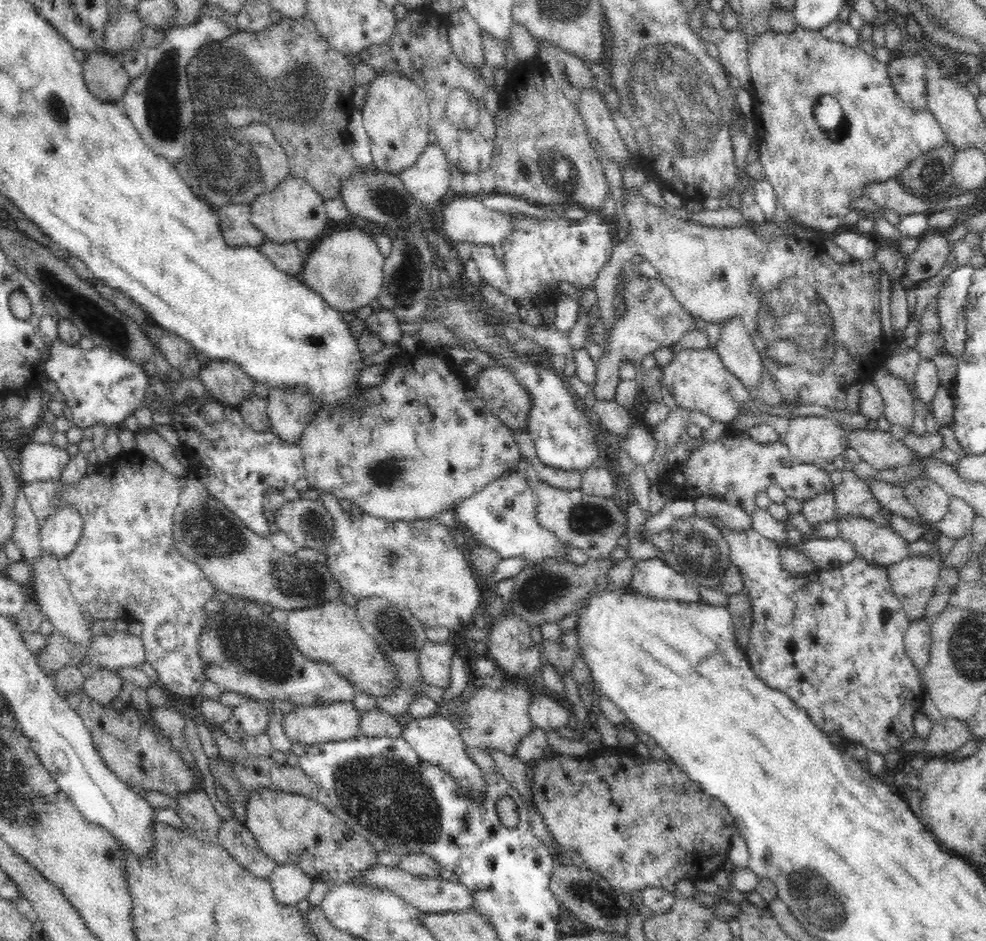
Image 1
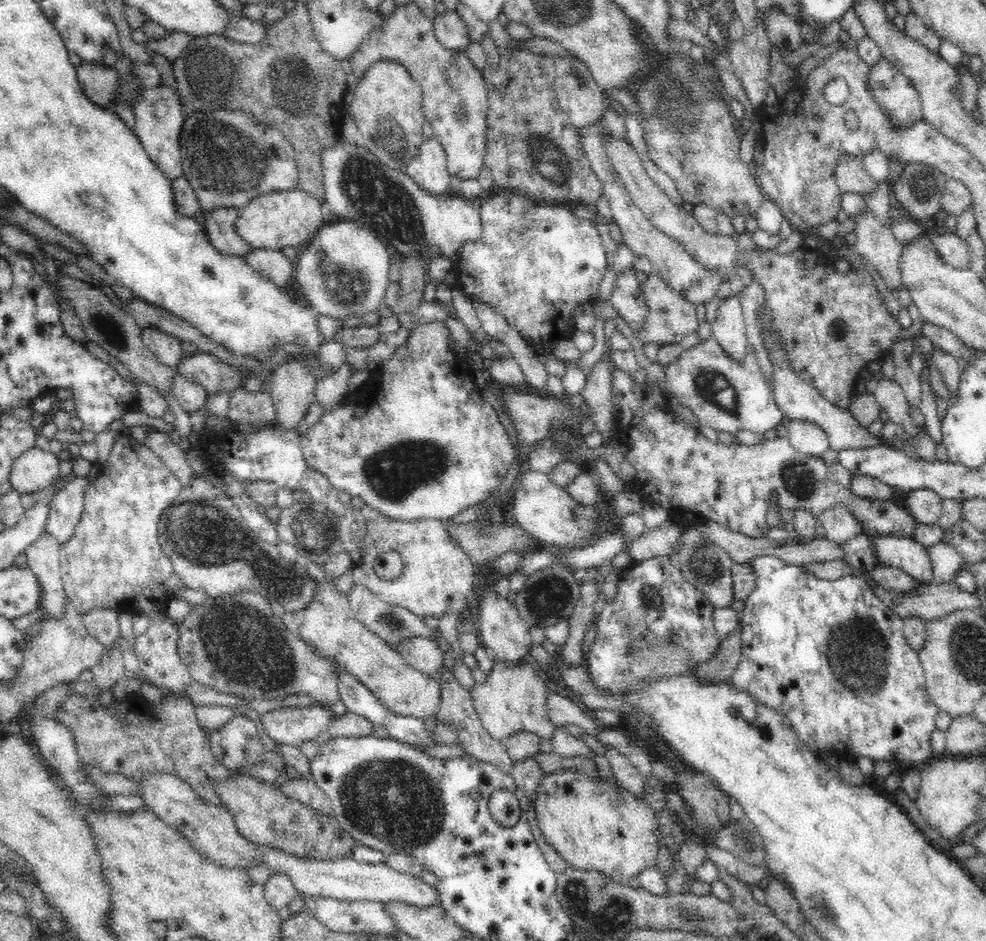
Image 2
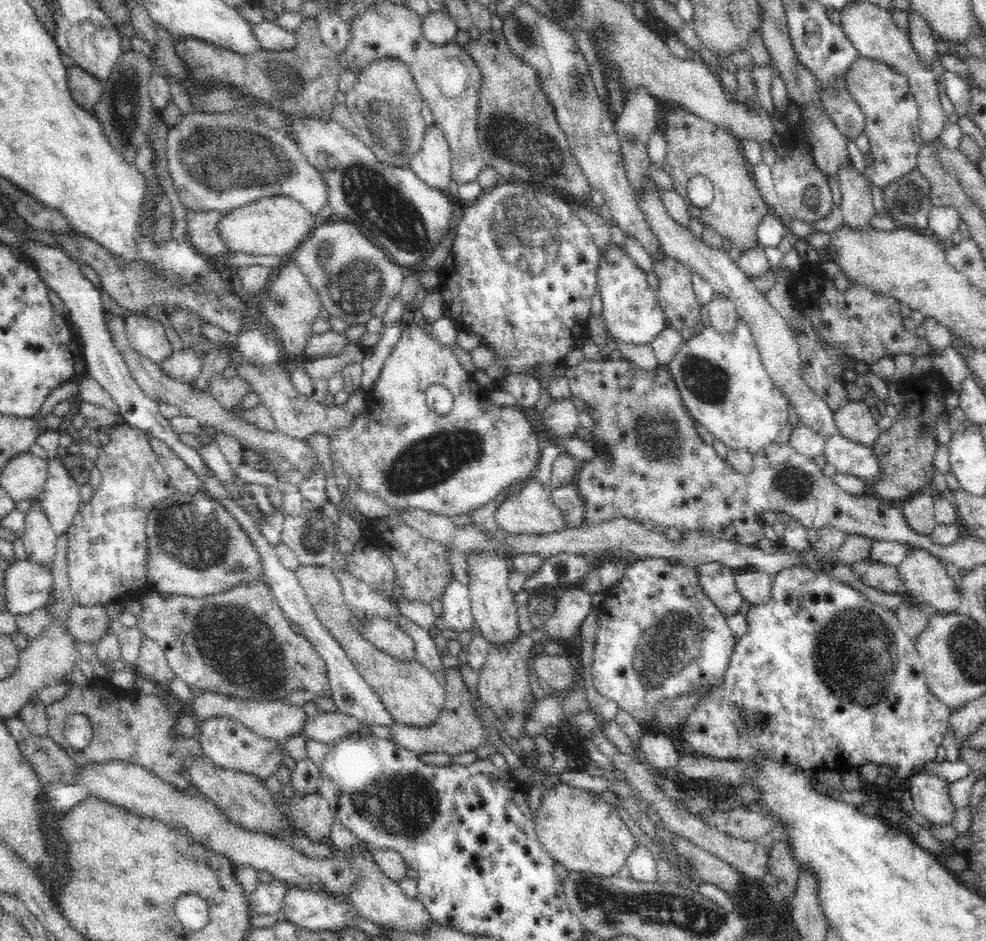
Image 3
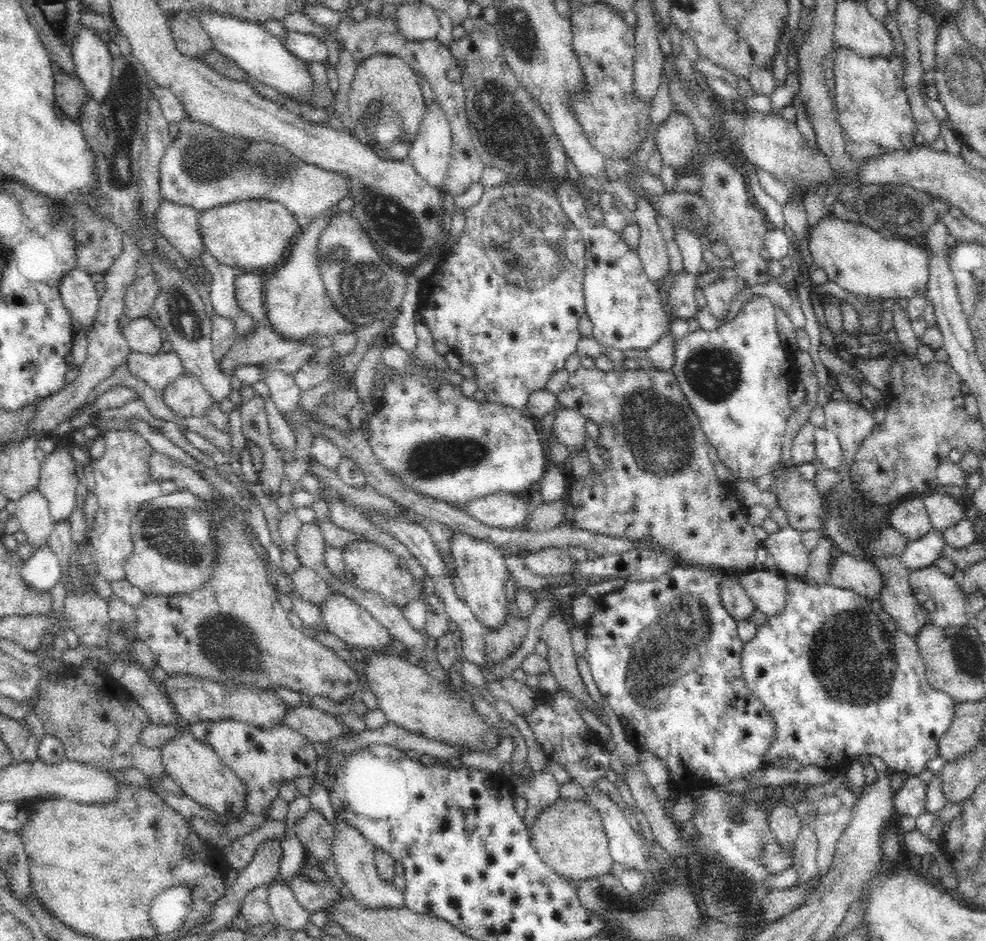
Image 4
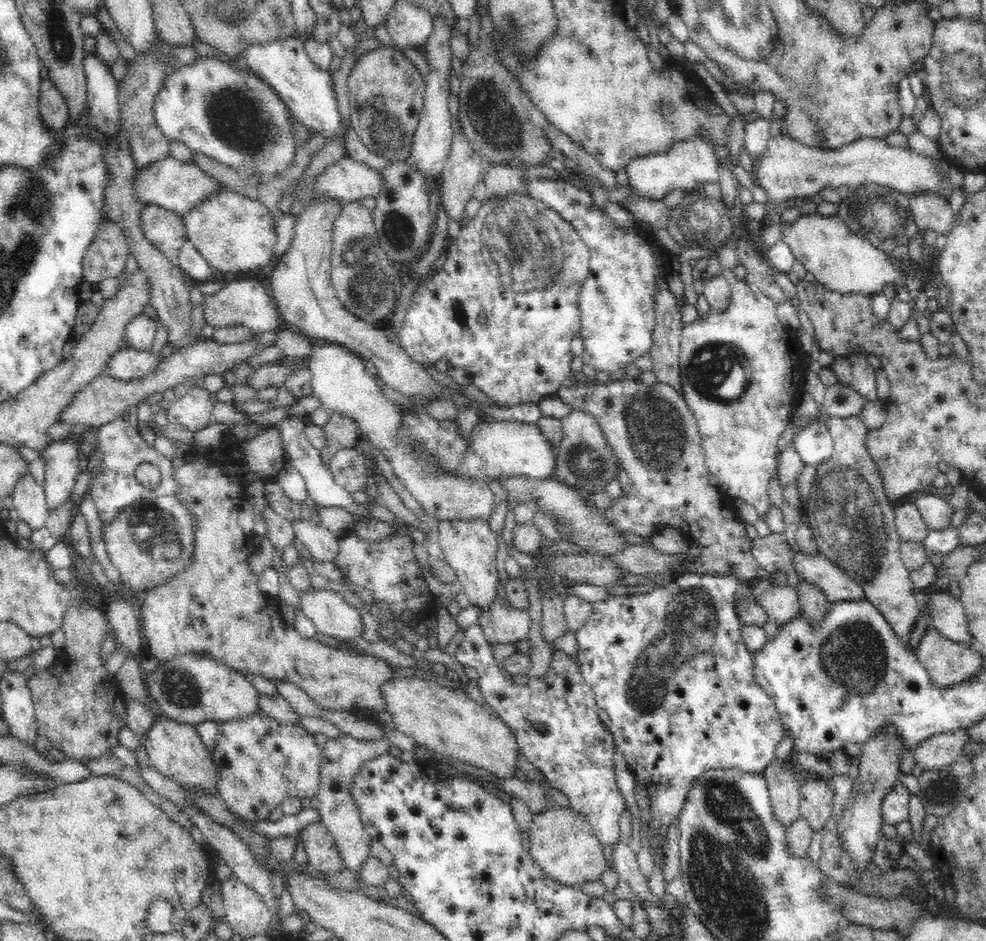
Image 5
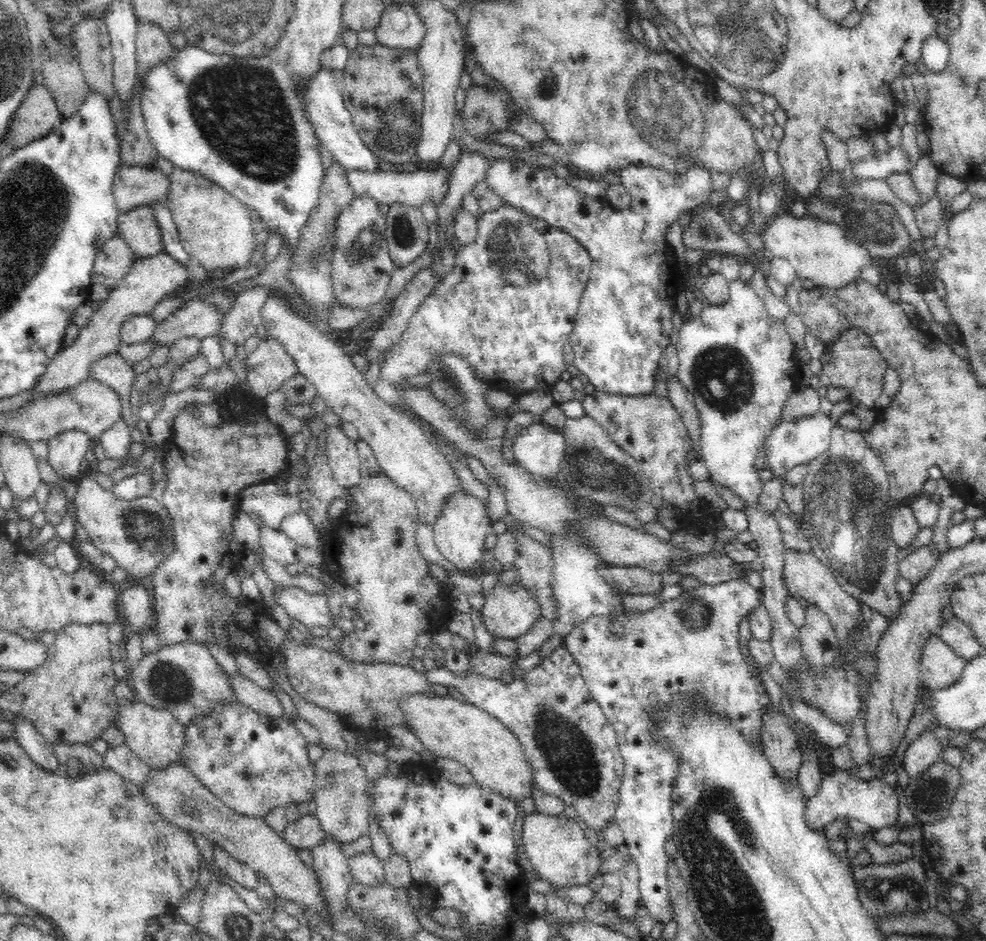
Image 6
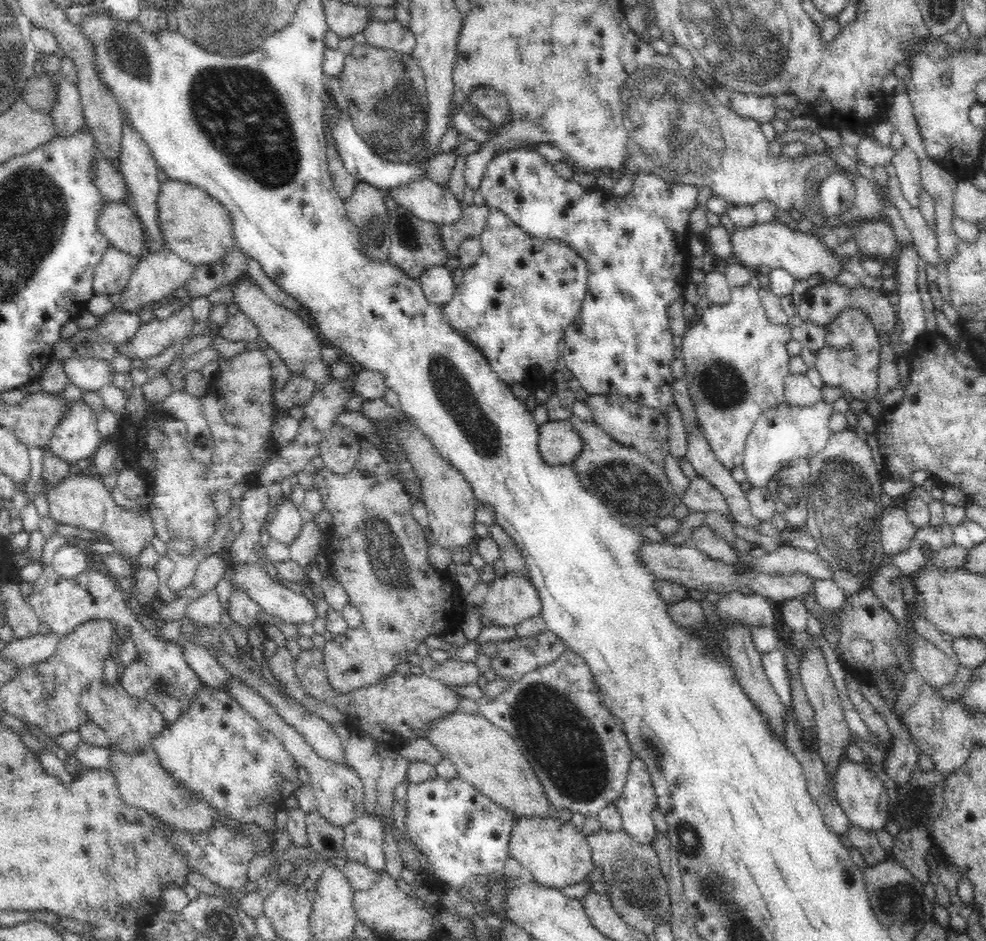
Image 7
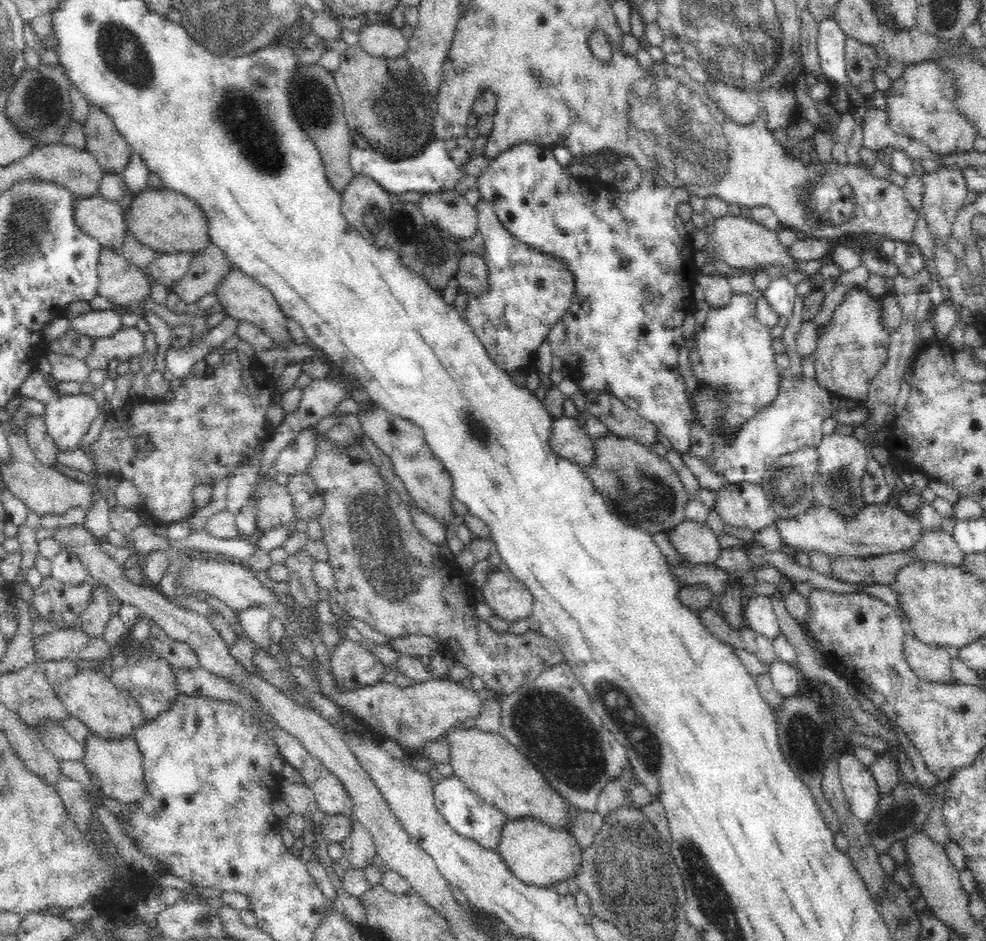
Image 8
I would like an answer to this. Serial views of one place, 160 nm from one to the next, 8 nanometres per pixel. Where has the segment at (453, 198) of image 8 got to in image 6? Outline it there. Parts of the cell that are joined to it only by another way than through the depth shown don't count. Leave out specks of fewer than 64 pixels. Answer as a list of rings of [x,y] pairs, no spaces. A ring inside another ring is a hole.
[[[446,167],[426,172],[415,169],[412,173],[396,173],[378,171],[346,171],[346,179],[354,197],[368,196],[379,204],[392,205],[393,203],[409,204],[421,208],[431,203],[434,208],[446,197],[449,190],[449,174]]]

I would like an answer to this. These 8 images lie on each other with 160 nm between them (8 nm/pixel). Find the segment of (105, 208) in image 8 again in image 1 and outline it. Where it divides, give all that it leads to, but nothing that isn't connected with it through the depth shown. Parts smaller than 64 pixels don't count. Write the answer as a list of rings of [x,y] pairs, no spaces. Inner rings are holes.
[[[238,204],[218,207],[220,231],[232,247],[260,247],[267,236],[253,224],[250,205]]]

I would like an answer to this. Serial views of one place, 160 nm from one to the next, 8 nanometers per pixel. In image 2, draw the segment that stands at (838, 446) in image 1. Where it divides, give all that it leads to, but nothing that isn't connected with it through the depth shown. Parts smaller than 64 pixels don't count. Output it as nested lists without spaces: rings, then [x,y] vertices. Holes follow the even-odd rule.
[[[790,421],[785,436],[799,453],[820,457],[831,449],[827,434],[817,424],[806,421]]]

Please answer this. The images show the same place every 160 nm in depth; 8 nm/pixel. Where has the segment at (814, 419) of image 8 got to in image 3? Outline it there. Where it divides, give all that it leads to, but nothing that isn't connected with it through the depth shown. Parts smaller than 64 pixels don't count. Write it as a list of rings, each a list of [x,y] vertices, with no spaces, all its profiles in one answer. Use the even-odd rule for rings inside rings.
[[[834,435],[825,439],[823,455],[828,459],[827,464],[835,466],[840,474],[857,476],[867,482],[882,480],[880,456],[872,446]]]

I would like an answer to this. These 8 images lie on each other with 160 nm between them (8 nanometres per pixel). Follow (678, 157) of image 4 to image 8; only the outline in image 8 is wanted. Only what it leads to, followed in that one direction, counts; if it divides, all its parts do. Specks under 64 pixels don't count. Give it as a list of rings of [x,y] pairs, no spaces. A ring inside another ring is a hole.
[[[520,143],[512,146],[511,149],[500,153],[488,163],[488,167],[482,174],[477,176],[477,189],[480,191],[481,199],[487,201],[496,212],[500,223],[504,224],[506,230],[512,232],[516,239],[528,244],[528,247],[538,248],[546,251],[547,254],[558,255],[567,266],[574,271],[575,275],[575,300],[572,301],[571,309],[562,316],[562,320],[550,330],[547,341],[550,343],[552,352],[563,360],[567,375],[574,376],[573,380],[586,392],[608,393],[617,396],[625,402],[629,408],[634,409],[650,422],[658,426],[666,438],[670,441],[672,448],[678,452],[687,452],[690,447],[690,430],[692,430],[693,410],[690,407],[684,378],[678,369],[678,352],[680,346],[685,344],[685,337],[682,333],[682,323],[688,312],[693,308],[693,289],[695,288],[695,274],[698,268],[695,266],[695,251],[691,234],[684,230],[685,223],[678,218],[676,206],[680,202],[688,202],[690,193],[683,187],[672,187],[660,176],[656,170],[648,170],[642,174],[642,180],[636,190],[631,192],[606,192],[606,190],[594,190],[594,186],[582,184],[581,181],[572,178],[562,164],[554,157],[551,148],[542,144]]]

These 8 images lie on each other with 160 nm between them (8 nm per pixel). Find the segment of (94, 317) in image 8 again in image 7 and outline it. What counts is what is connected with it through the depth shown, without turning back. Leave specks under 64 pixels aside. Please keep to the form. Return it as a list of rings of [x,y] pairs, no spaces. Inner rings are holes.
[[[138,312],[136,313],[108,313],[100,328],[96,328],[98,334],[108,342],[117,344],[130,340],[138,327],[142,324]]]

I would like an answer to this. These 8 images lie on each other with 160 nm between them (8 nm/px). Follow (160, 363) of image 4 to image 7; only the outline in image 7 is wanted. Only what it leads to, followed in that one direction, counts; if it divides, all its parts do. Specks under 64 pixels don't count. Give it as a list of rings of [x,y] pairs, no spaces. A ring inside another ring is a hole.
[[[94,358],[63,359],[62,366],[70,383],[82,391],[98,391],[103,386],[113,384],[114,372],[111,362]]]

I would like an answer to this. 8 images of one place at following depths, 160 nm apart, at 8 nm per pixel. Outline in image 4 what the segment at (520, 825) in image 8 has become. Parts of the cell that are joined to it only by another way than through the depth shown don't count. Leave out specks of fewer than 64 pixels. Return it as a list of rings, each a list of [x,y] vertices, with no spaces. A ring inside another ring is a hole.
[[[556,800],[538,814],[531,827],[532,846],[556,874],[576,882],[598,878],[610,872],[613,860],[610,839],[596,807],[584,801]]]

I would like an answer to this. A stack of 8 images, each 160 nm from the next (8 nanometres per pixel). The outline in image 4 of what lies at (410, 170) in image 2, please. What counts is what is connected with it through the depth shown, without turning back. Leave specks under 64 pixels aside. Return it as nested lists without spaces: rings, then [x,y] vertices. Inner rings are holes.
[[[436,101],[427,106],[426,116],[409,150],[416,173],[432,187],[442,188],[448,178],[452,137],[448,119]]]

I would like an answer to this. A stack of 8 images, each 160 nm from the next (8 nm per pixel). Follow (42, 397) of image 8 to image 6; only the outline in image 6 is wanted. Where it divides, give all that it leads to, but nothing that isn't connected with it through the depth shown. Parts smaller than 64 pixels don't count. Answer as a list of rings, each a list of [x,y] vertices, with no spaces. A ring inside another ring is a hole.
[[[65,430],[51,438],[47,461],[56,474],[64,479],[77,480],[85,471],[85,455],[96,443],[89,434],[79,430]]]

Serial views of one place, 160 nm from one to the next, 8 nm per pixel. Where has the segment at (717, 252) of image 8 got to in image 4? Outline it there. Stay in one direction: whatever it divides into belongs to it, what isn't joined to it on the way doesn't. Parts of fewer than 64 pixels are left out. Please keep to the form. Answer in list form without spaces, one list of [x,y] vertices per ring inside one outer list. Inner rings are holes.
[[[832,216],[822,218],[815,228],[807,229],[810,230],[808,250],[812,255],[814,266],[822,268],[826,272],[826,276],[828,276],[828,281],[835,282],[846,292],[860,295],[861,297],[894,300],[927,296],[930,278],[929,256],[926,256],[926,250],[920,248],[918,244],[910,244],[904,238],[886,240],[884,236],[880,236],[880,232],[875,232],[865,225]]]

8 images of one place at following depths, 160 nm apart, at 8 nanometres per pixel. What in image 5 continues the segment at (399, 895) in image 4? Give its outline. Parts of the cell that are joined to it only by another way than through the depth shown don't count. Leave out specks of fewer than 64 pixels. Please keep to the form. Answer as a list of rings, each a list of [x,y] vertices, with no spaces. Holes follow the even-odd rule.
[[[342,734],[340,737],[329,738],[321,751],[321,765],[319,775],[318,808],[320,821],[327,827],[336,843],[336,850],[340,853],[341,866],[346,872],[360,874],[363,864],[370,854],[372,837],[361,824],[360,813],[351,800],[350,784],[364,762],[376,755],[384,754],[388,749],[395,748],[387,735],[372,739],[356,739],[350,735]]]

